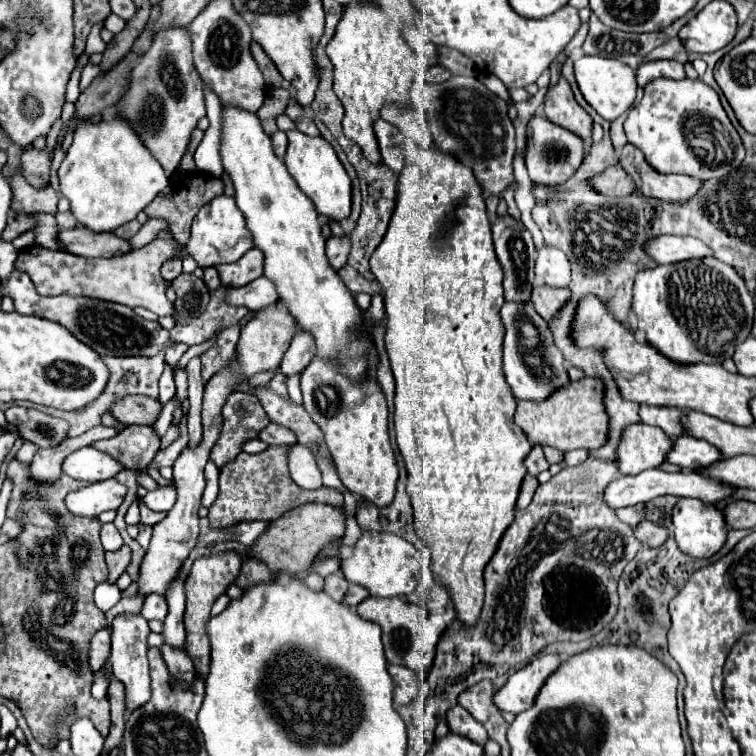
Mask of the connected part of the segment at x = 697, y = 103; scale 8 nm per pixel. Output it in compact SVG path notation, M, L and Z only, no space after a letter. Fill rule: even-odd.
M659 78L651 84L645 86L645 94L641 98L641 102L629 112L627 120L625 120L625 132L627 132L627 140L629 144L637 146L647 162L661 174L685 174L685 176L693 176L699 180L709 180L709 178L723 178L725 174L729 174L731 170L739 168L745 156L745 148L743 142L737 134L737 130L733 128L731 120L727 118L717 92L703 84L701 80L667 80L667 78ZM689 120L719 120L723 124L723 128L729 132L731 142L733 142L733 162L731 164L721 164L721 166L709 166L705 164L691 148L689 140L691 140L691 126Z

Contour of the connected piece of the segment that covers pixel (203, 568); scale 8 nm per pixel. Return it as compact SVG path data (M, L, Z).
M219 552L213 554L209 558L201 558L195 560L193 570L189 574L189 578L185 580L185 598L187 598L187 606L185 606L185 632L187 632L187 640L185 640L185 652L189 654L189 658L195 664L195 672L197 676L207 676L209 672L209 662L211 662L211 646L209 646L209 638L205 634L205 626L211 618L211 606L213 602L227 592L227 588L235 582L235 578L239 576L241 570L241 556L237 552Z

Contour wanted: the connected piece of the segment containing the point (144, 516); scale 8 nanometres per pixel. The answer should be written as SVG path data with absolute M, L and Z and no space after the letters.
M143 502L139 504L139 508L141 508L141 524L145 524L145 526L155 526L157 522L161 522L165 518L165 512L147 510L147 506L143 506Z

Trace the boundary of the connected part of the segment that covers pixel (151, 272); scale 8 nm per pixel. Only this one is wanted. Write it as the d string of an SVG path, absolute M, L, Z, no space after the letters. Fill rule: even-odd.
M157 238L139 250L113 258L83 258L69 252L53 252L41 246L29 246L19 252L15 268L29 272L39 296L91 296L129 308L141 306L157 316L173 316L173 302L167 300L165 282L159 274L163 262L169 258L183 260L183 246L169 238Z

